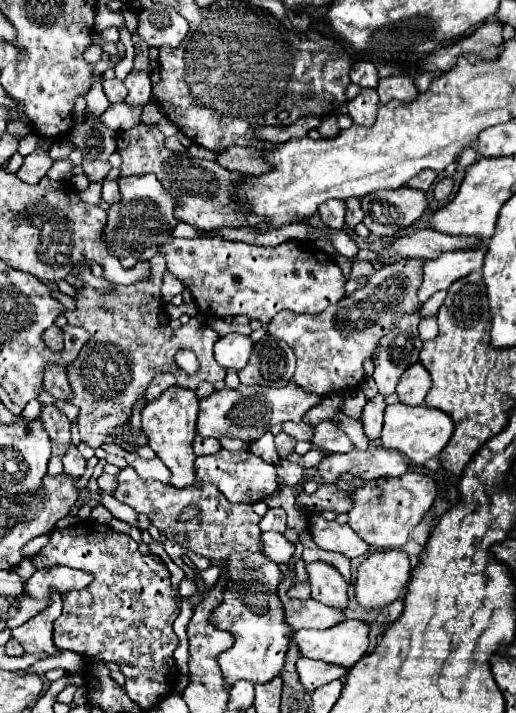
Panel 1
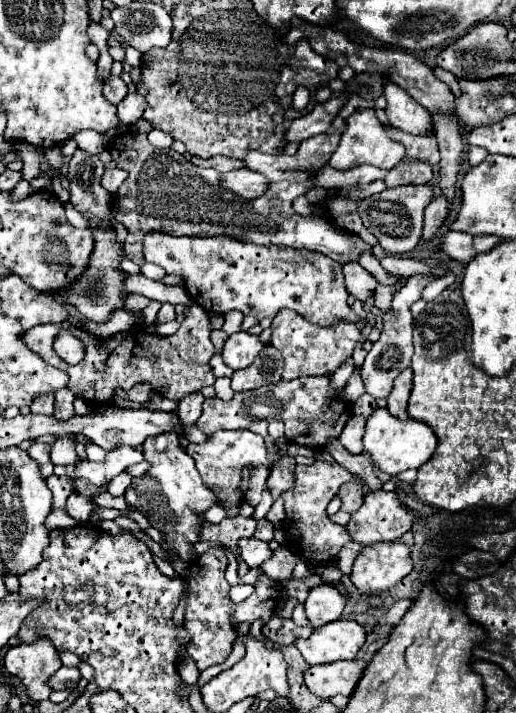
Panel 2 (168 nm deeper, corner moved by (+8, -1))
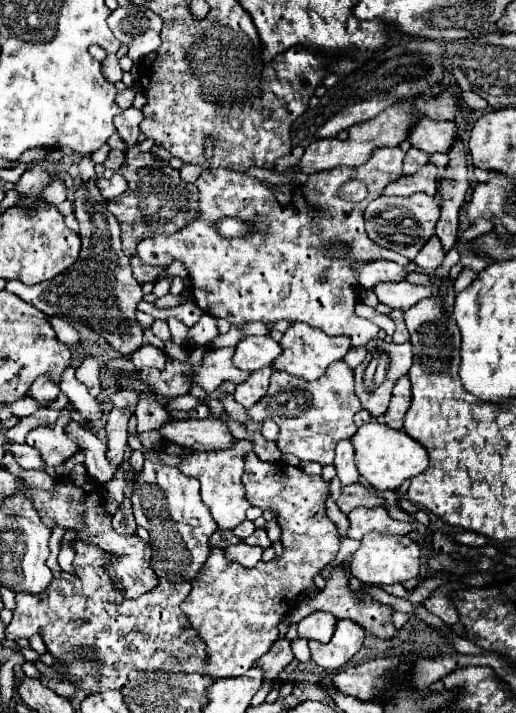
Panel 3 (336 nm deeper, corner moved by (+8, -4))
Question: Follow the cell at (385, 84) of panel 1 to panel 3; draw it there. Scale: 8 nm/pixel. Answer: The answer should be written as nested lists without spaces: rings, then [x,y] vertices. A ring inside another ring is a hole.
[[[429,116],[417,118],[417,122],[411,126],[407,140],[413,148],[419,148],[427,154],[433,152],[447,152],[457,136],[455,122],[437,122]]]

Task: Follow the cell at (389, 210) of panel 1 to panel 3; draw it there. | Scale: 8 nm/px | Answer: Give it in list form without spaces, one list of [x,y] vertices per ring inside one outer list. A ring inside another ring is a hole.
[[[417,192],[411,196],[379,196],[365,210],[365,230],[373,242],[379,246],[391,248],[397,254],[413,260],[425,242],[431,238],[435,224],[439,218],[439,200],[425,192]]]

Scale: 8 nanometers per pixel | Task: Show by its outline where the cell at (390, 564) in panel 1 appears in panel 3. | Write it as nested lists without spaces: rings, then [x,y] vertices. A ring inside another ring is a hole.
[[[367,534],[361,540],[361,548],[351,556],[351,576],[359,578],[363,584],[399,584],[419,576],[421,570],[421,548],[407,536],[385,536]]]

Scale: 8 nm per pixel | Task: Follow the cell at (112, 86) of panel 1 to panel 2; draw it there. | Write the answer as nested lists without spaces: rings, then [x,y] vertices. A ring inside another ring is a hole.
[[[111,75],[111,77],[105,81],[103,95],[105,95],[105,99],[107,99],[109,103],[113,103],[113,105],[121,103],[121,101],[125,99],[125,93],[127,93],[127,85],[123,83],[121,77],[113,77],[113,75]]]

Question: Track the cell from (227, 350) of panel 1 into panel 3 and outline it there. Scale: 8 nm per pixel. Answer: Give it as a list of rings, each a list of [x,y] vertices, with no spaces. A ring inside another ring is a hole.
[[[247,336],[243,338],[233,356],[233,364],[241,370],[253,372],[263,366],[271,366],[271,362],[281,354],[281,346],[269,336]]]

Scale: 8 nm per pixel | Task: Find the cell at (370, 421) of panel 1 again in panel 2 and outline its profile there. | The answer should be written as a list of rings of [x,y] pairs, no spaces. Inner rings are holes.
[[[353,415],[353,417],[347,421],[347,425],[345,425],[345,429],[343,429],[341,437],[339,437],[339,443],[341,443],[349,453],[353,453],[353,455],[363,453],[363,445],[361,445],[363,433],[365,433],[365,419],[363,419],[361,415]]]

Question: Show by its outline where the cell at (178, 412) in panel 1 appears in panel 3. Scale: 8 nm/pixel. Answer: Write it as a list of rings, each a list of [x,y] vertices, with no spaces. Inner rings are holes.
[[[149,450],[147,460],[141,472],[135,478],[131,490],[133,514],[137,526],[145,528],[151,534],[151,568],[159,578],[167,578],[173,582],[191,580],[197,576],[199,568],[205,564],[209,556],[209,534],[217,530],[209,508],[203,504],[199,496],[197,478],[189,478],[181,474],[177,466],[165,466],[161,462],[159,452]]]

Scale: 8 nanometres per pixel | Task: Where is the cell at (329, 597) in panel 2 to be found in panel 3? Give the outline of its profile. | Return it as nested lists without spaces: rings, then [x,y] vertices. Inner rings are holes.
[[[313,612],[309,616],[305,616],[299,624],[297,624],[297,632],[299,636],[307,638],[307,640],[319,640],[319,642],[329,642],[329,638],[333,636],[337,618],[329,612]]]

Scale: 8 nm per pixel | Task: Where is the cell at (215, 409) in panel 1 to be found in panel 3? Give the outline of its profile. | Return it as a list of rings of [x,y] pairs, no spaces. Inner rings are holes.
[[[343,360],[329,366],[317,382],[301,382],[301,378],[275,370],[267,394],[247,410],[247,416],[255,422],[271,418],[279,424],[279,450],[283,454],[295,454],[303,462],[319,462],[325,466],[333,462],[337,442],[357,432],[353,416],[361,410],[361,402],[353,388],[353,370]]]

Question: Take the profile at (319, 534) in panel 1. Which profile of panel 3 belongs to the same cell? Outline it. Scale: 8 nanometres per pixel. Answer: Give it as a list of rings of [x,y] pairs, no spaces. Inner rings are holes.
[[[249,454],[249,458],[245,458],[243,484],[253,506],[275,510],[277,524],[283,530],[283,556],[273,558],[267,564],[259,562],[255,568],[243,568],[241,564],[227,562],[221,548],[211,548],[201,574],[191,580],[193,588],[181,608],[205,642],[205,676],[213,680],[241,676],[257,664],[277,640],[277,624],[283,614],[299,602],[299,598],[313,586],[313,578],[323,566],[333,562],[339,552],[337,528],[325,516],[329,482],[321,476],[305,474],[301,468],[283,462],[269,464],[259,460],[257,454]]]

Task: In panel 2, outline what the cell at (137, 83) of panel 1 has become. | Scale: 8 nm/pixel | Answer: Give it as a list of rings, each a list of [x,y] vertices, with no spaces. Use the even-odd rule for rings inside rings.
[[[129,93],[125,97],[125,101],[121,101],[117,105],[117,117],[125,125],[133,125],[133,123],[137,123],[143,117],[145,107],[147,107],[147,103],[145,103],[145,99],[139,93]]]

